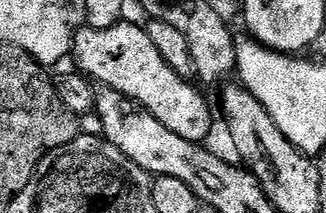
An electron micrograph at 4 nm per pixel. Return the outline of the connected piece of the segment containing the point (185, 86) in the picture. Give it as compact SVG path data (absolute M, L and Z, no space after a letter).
M128 23L115 24L110 26L110 30L94 30L87 26L81 28L72 40L71 55L74 60L76 56L77 66L75 67L84 76L95 81L97 85L110 86L114 90L118 90L118 94L126 94L126 98L138 102L147 112L154 114L154 118L158 122L162 122L162 126L166 126L166 130L174 130L174 134L178 134L178 138L186 138L195 144L207 141L207 136L212 132L212 112L208 109L203 94L192 85L192 82L177 75L174 70L170 70L170 66L166 66L162 54L158 54L154 42L150 42L147 31L141 25L139 28L136 24Z

